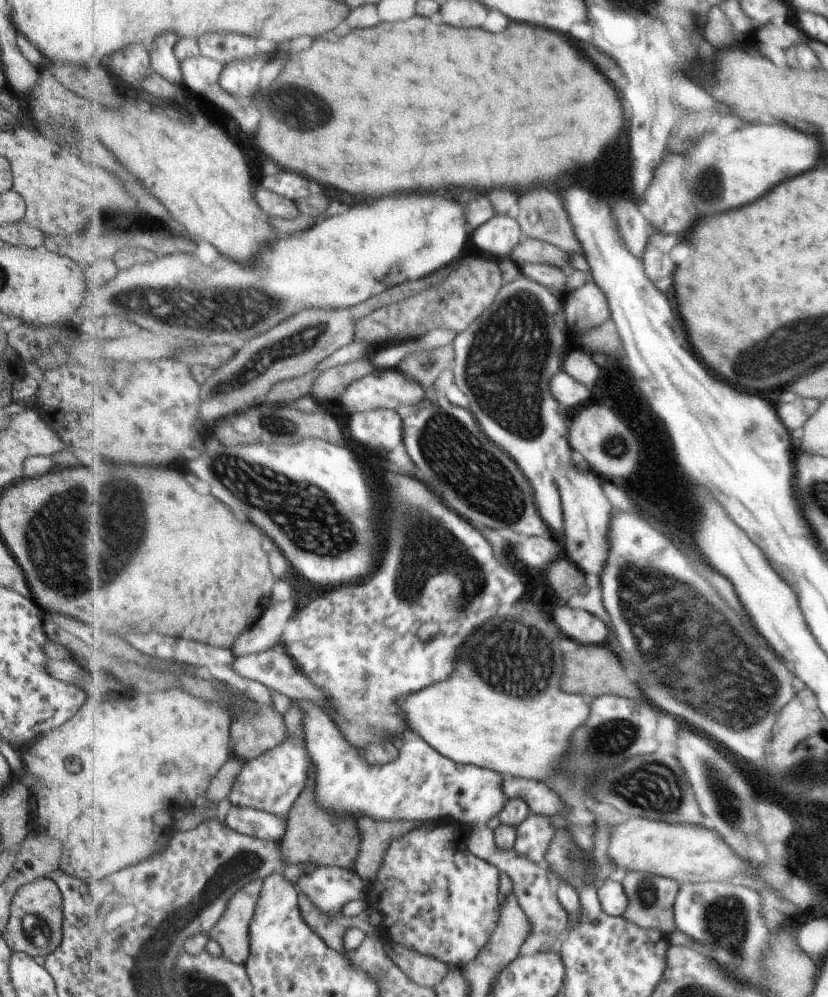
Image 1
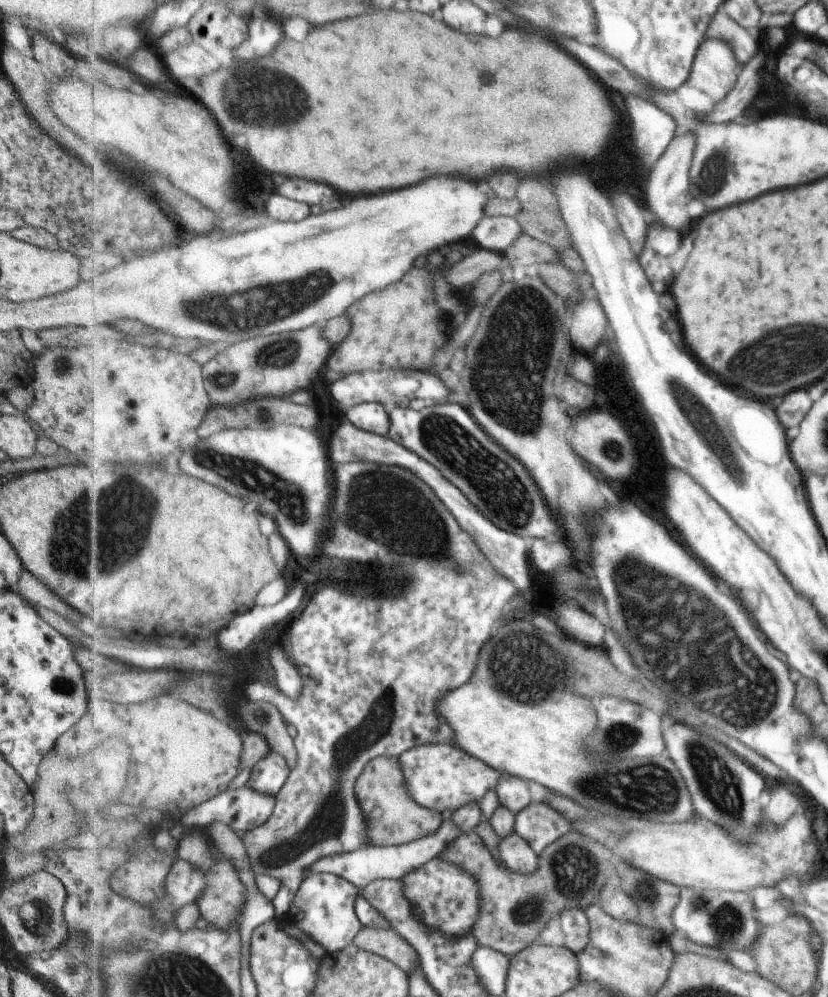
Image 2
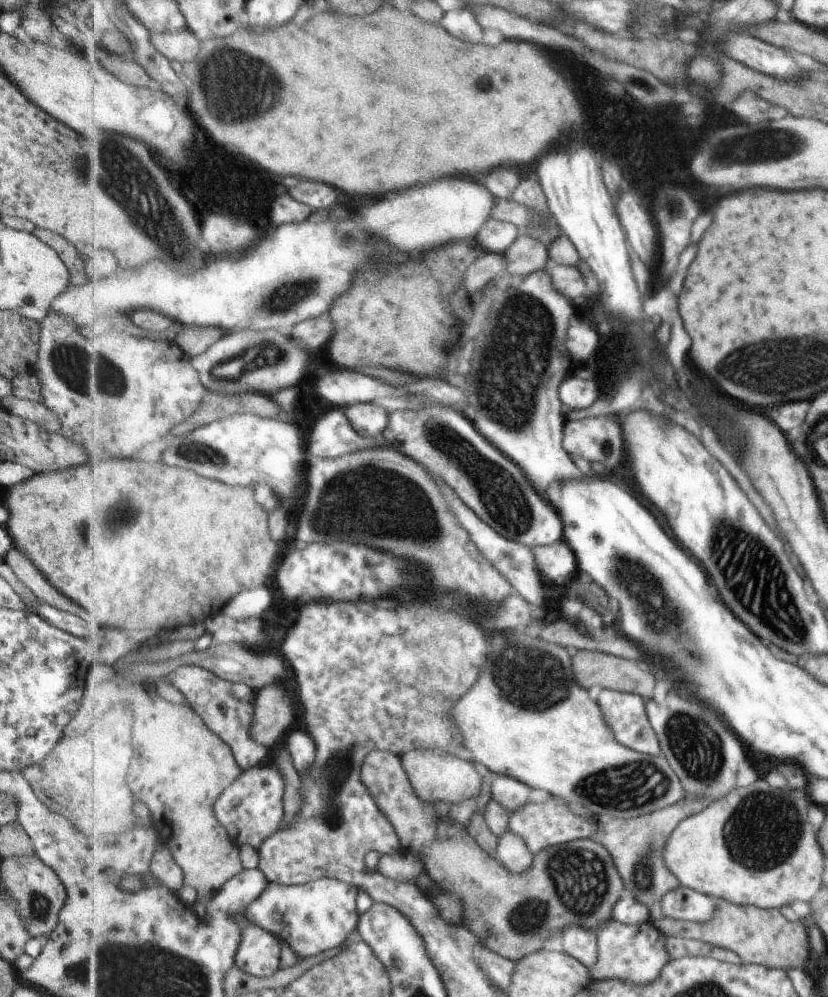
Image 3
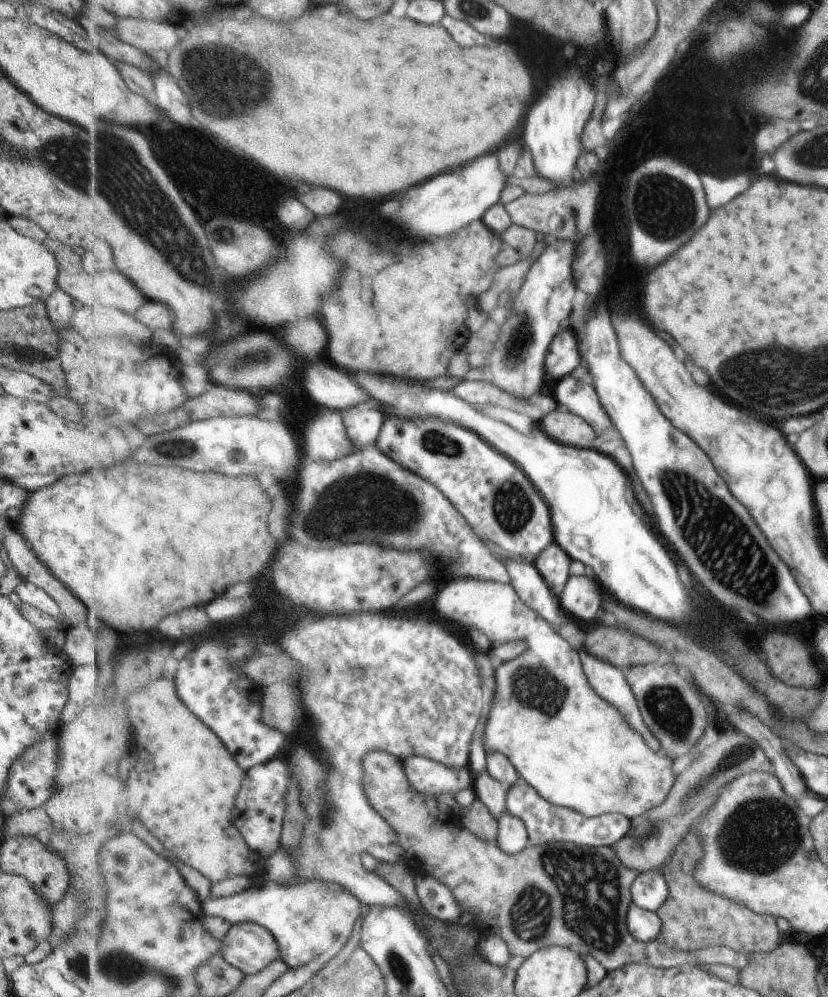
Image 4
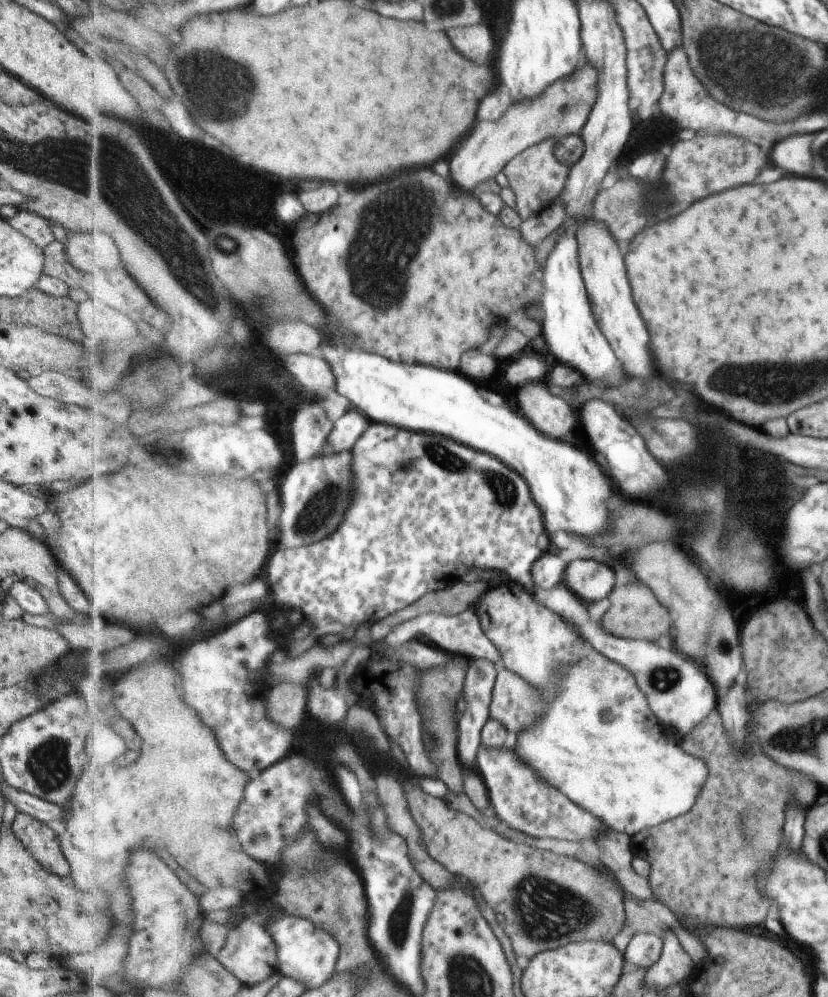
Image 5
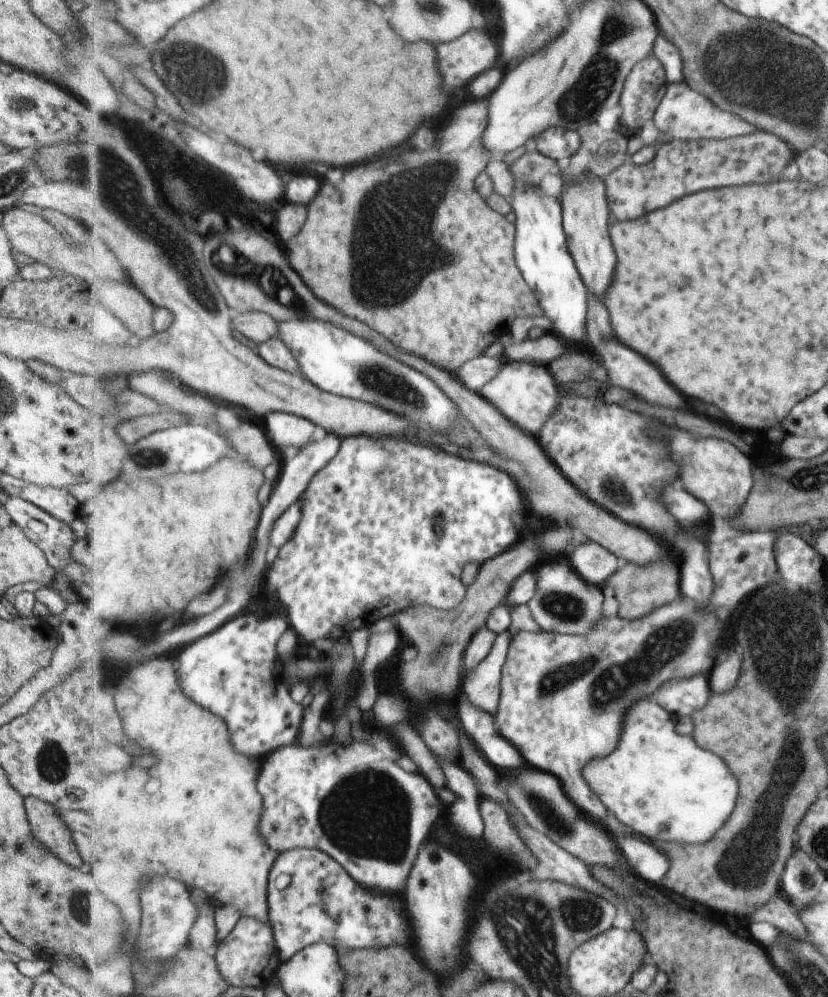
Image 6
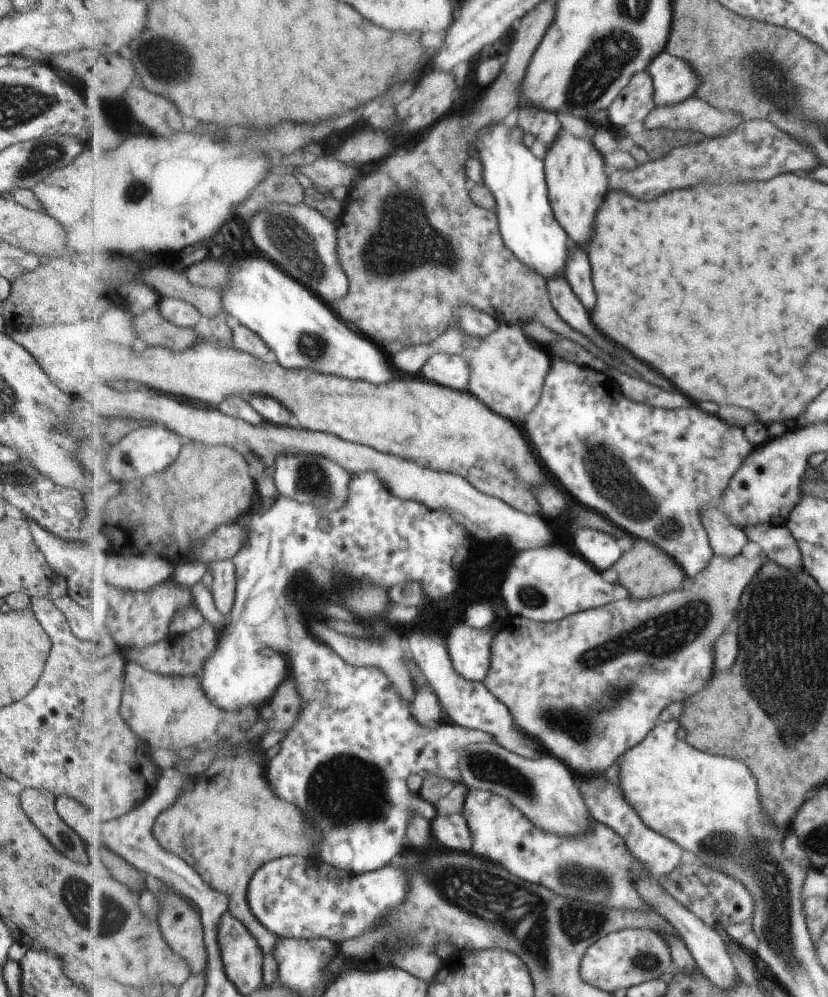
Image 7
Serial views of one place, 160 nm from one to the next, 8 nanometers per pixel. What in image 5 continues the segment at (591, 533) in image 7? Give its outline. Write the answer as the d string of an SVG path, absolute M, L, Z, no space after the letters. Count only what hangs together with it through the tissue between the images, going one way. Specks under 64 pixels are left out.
M579 558L569 564L565 585L589 602L603 600L615 588L615 570L593 558Z

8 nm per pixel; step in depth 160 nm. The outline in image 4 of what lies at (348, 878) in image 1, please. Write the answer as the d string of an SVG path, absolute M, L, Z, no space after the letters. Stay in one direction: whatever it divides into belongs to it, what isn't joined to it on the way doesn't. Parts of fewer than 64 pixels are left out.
M304 880L294 884L281 886L281 883L267 881L261 888L249 888L243 894L231 895L231 898L215 898L209 896L203 902L203 910L207 916L221 916L230 923L257 923L267 927L277 939L280 946L281 960L285 961L291 970L300 966L309 965L312 968L311 960L325 952L332 954L334 942L337 936L345 933L353 926L353 922L365 912L362 902L343 886L333 886L321 880Z

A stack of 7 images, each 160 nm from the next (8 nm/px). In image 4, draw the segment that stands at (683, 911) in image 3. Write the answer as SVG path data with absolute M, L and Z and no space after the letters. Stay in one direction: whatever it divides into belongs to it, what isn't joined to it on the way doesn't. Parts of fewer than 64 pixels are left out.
M643 871L632 886L632 900L639 908L658 911L667 900L667 881L657 871Z

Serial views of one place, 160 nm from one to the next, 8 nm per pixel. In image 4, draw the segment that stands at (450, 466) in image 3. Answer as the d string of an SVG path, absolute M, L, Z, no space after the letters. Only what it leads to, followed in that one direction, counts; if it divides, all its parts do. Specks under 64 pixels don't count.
M349 409L343 414L343 418L348 437L353 442L355 449L376 444L379 450L385 450L385 454L389 454L401 466L409 466L409 470L432 482L454 504L463 518L466 518L472 531L479 535L487 546L493 548L494 545L494 547L498 547L498 550L501 550L501 552L497 552L497 554L501 554L501 557L511 556L511 558L523 558L525 562L534 562L551 589L557 586L561 586L561 588L566 586L570 577L571 558L565 554L565 550L561 550L561 546L551 544L553 542L551 510L543 502L543 498L535 490L535 486L529 482L529 477L511 458L501 454L470 429L437 417L401 420L401 417L391 416L385 420L385 414L381 410L356 411Z

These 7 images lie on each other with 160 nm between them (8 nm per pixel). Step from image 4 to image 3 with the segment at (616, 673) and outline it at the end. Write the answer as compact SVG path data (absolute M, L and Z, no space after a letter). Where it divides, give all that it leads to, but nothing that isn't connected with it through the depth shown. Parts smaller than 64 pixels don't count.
M600 688L597 694L597 702L600 702L603 714L605 714L605 722L610 724L613 734L619 742L660 742L649 720L644 697L641 698L637 693Z

